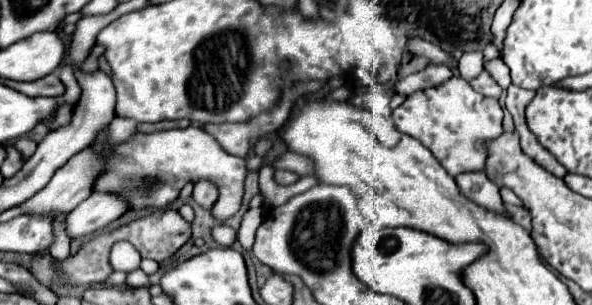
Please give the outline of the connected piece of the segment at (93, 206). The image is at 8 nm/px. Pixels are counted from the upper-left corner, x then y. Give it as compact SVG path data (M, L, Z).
M97 192L97 194L91 194L75 210L67 214L65 230L71 240L83 238L103 230L113 220L117 220L125 210L127 210L127 204L123 204L119 196L107 196Z

